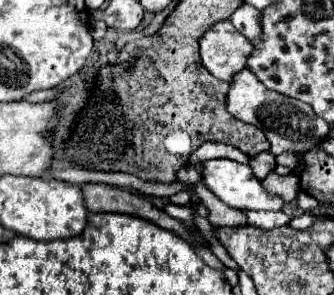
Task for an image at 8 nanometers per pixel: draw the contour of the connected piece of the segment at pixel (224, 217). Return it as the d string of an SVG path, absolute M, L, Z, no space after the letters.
M202 182L196 186L196 192L202 198L202 204L210 210L208 220L212 226L244 226L246 224L246 214L242 210L234 210L226 206L224 202L220 202L212 192L204 190Z

